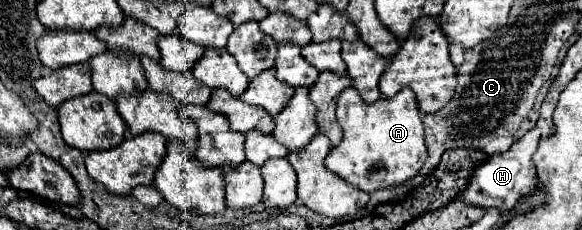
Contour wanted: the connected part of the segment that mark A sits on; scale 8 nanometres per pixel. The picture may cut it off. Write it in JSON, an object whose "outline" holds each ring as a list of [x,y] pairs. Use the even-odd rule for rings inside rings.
{"outline":[[[349,86],[337,100],[337,120],[343,128],[343,138],[337,148],[331,148],[325,166],[367,194],[413,178],[427,160],[421,112],[411,88],[401,90],[393,98],[365,104],[359,92]]]}

